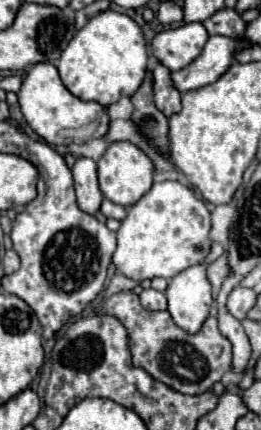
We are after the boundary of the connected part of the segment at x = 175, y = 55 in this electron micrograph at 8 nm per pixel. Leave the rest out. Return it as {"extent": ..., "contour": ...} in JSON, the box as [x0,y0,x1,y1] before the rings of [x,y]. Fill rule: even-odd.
{"extent":[152,23,208,71],"contour":[[[190,23],[178,29],[168,29],[158,33],[152,39],[152,49],[158,63],[168,67],[170,71],[180,71],[202,53],[206,41],[208,33],[204,25]]]}

